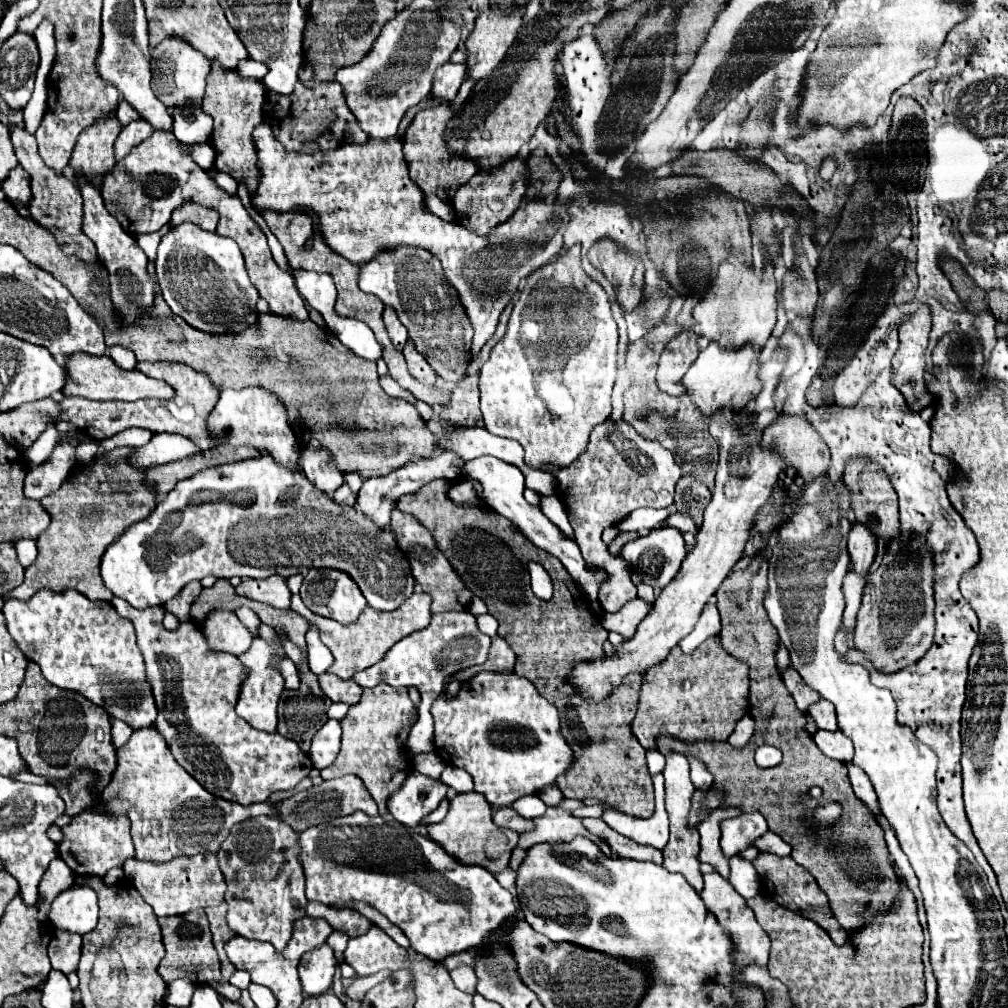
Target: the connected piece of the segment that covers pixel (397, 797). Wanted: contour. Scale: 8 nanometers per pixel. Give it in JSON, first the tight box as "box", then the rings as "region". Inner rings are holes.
{"box":[388,772,448,828],"region":[[[412,772],[404,782],[400,792],[392,794],[388,800],[388,810],[392,812],[394,820],[402,822],[410,828],[422,828],[422,820],[438,808],[440,800],[448,794],[448,786],[440,780],[432,780],[422,776],[420,772]]]}

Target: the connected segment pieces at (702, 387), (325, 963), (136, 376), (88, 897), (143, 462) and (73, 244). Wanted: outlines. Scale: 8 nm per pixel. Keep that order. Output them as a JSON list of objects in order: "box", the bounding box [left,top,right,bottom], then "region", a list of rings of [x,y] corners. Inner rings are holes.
[{"box":[682,344,760,416],"region":[[[708,344],[708,348],[700,352],[696,362],[684,374],[682,384],[690,400],[696,404],[696,408],[700,408],[704,416],[712,416],[722,408],[728,408],[730,412],[742,410],[752,398],[756,398],[760,392],[756,374],[758,374],[756,352],[748,352],[748,348],[744,348],[744,352],[720,352],[716,344]],[[736,362],[738,362],[738,368],[736,368]]]},{"box":[298,944,338,996],"region":[[[326,944],[312,952],[304,952],[304,956],[300,958],[298,972],[306,996],[320,996],[332,986],[336,962],[338,960],[334,952]]]},{"box":[62,352,176,400],"region":[[[76,352],[70,356],[68,364],[68,384],[62,394],[82,396],[88,400],[142,400],[142,398],[174,398],[176,392],[164,380],[150,378],[138,370],[122,370],[110,360],[110,356],[92,356],[86,352]]]},{"box":[50,888,98,934],"region":[[[70,888],[68,892],[62,892],[54,902],[50,910],[50,922],[66,932],[74,934],[86,934],[96,928],[98,922],[98,904],[96,904],[96,892],[90,888]]]},{"box":[130,434,202,468],"region":[[[154,434],[152,442],[144,448],[136,448],[130,460],[138,468],[150,468],[158,464],[168,464],[174,460],[184,460],[202,452],[190,438],[180,434]]]},{"box":[12,130,98,264],"region":[[[12,130],[12,144],[14,144],[20,166],[30,174],[30,184],[32,184],[30,214],[32,214],[34,222],[38,222],[42,228],[46,228],[48,232],[54,234],[56,242],[60,244],[60,248],[66,256],[76,256],[86,264],[98,264],[96,246],[82,232],[84,206],[82,206],[82,196],[80,196],[80,190],[76,188],[76,184],[72,180],[68,180],[64,174],[52,172],[52,168],[48,168],[44,164],[44,160],[40,160],[40,154],[36,148],[36,138],[32,134],[28,134],[24,130]]]}]

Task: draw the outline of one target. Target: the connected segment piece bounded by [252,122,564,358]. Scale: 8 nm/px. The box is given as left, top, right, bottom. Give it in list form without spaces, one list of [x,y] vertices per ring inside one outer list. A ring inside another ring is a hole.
[[[262,122],[252,136],[256,136],[262,172],[252,206],[282,212],[302,206],[316,212],[326,244],[354,264],[368,262],[396,246],[418,246],[434,254],[470,318],[474,330],[472,358],[494,336],[500,314],[518,290],[520,280],[548,264],[560,250],[564,206],[556,204],[554,198],[550,202],[544,198],[526,200],[510,220],[496,226],[488,236],[476,236],[456,222],[438,220],[426,212],[424,194],[408,176],[400,138],[374,138],[364,146],[342,146],[326,154],[288,154],[268,132],[268,124]]]

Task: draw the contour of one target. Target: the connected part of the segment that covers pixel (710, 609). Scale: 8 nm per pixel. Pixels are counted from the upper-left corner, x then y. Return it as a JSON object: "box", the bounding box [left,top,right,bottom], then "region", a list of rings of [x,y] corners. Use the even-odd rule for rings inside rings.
{"box":[680,604,720,654],"region":[[[708,604],[704,610],[702,610],[702,616],[698,620],[698,624],[694,626],[694,630],[680,640],[680,650],[684,654],[692,654],[704,640],[708,640],[710,636],[716,636],[720,632],[720,616],[718,616],[718,610],[714,604]]]}

